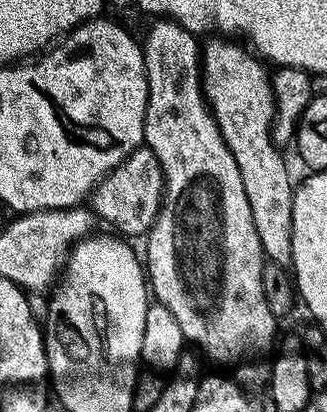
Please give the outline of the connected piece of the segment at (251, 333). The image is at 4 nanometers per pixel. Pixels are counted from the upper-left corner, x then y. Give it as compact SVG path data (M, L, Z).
M158 20L154 27L146 34L146 42L141 43L142 55L144 56L144 68L146 69L146 83L148 84L148 100L146 101L146 119L144 120L144 145L151 150L160 160L164 189L162 192L162 207L158 209L156 220L152 224L150 233L145 235L146 258L144 254L144 273L148 279L149 289L156 297L157 305L168 308L172 316L176 316L176 324L180 324L180 332L187 343L190 342L200 351L203 359L211 358L222 366L230 366L249 354L258 354L266 350L270 345L273 347L274 325L276 319L274 313L268 308L268 300L264 296L264 280L262 273L268 261L262 253L260 236L256 236L256 224L252 224L252 208L248 204L248 196L244 192L244 180L240 180L240 168L236 168L236 160L232 160L232 152L228 152L228 144L224 144L224 136L216 124L213 114L202 92L202 71L200 69L200 45L199 39L191 30L186 30L176 21Z

